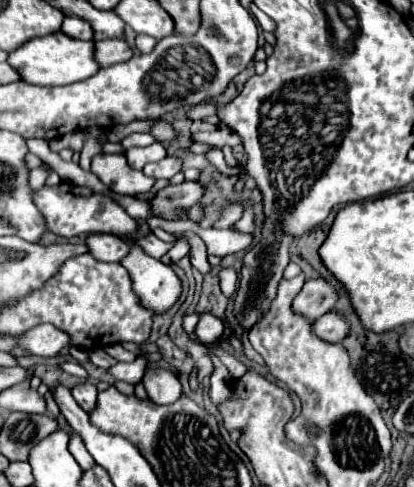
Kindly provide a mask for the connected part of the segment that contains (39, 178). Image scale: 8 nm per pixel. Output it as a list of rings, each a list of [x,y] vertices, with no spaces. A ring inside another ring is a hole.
[[[36,168],[29,172],[29,186],[34,190],[40,189],[46,182],[48,170],[44,168]]]

